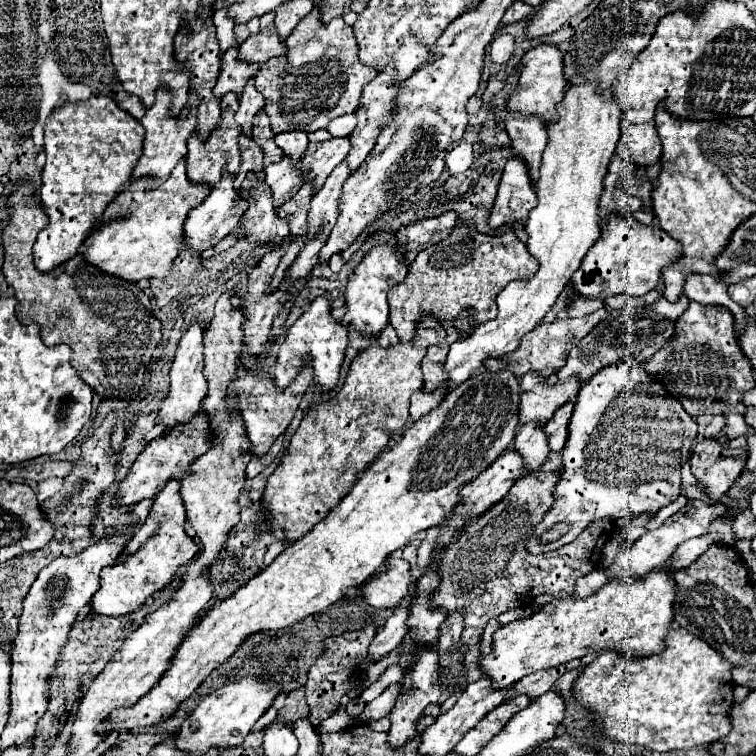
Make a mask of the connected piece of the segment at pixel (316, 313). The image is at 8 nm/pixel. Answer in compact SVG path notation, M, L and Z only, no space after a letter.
M317 297L309 303L309 309L289 327L281 347L279 347L279 357L275 365L275 381L279 387L287 387L291 379L297 375L297 371L311 361L313 373L315 373L315 383L321 385L325 391L333 389L337 379L339 379L339 369L343 363L347 347L347 325L343 321L335 321L331 317L331 307L325 297Z

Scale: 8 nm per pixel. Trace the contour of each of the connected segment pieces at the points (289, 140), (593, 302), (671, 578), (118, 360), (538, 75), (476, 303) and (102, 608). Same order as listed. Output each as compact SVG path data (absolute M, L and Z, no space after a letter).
M285 131L285 133L279 133L275 135L275 143L283 149L285 155L293 157L295 161L303 157L307 145L309 145L309 139L307 139L307 133L301 133L301 131Z
M577 295L573 299L573 305L567 305L567 315L569 317L583 317L583 315L595 313L601 307L603 307L603 301L601 299L587 299L587 297Z
M661 567L661 569L651 569L651 573L645 577L635 577L629 581L611 579L597 593L583 597L583 599L575 595L569 595L565 599L553 599L551 603L541 605L541 609L533 613L531 617L517 619L497 629L497 633L493 635L493 653L487 657L481 657L479 667L485 671L487 677L493 679L493 687L499 689L505 685L513 685L521 677L535 673L539 669L559 667L571 659L585 657L585 649L603 651L607 647L607 649L617 649L617 651L633 651L633 653L625 653L627 657L659 653L665 647L665 637L673 623L675 595L677 595L675 573L665 573L665 567Z
M19 187L7 199L9 223L3 229L3 247L5 247L3 275L7 283L15 289L15 297L19 301L17 319L21 323L31 323L31 321L39 323L47 345L59 345L59 343L69 345L73 351L73 359L71 359L73 369L81 379L87 381L93 393L97 393L101 399L129 401L137 397L145 387L147 365L151 363L151 357L161 343L161 321L153 315L151 299L143 293L143 289L139 289L137 283L101 273L87 261L85 261L85 273L75 273L73 277L67 277L67 273L41 273L33 261L33 243L39 231L47 227L49 217L41 201L35 199L33 193L27 193L21 189L31 189L31 187Z
M539 43L537 47L529 49L523 59L523 69L519 75L519 85L515 87L515 91L509 97L509 109L511 111L519 111L519 113L533 113L533 115L541 115L545 123L553 121L557 117L555 105L563 99L563 91L567 87L565 75L563 75L563 53L557 45L549 45L549 43Z
M457 221L451 235L437 245L421 251L409 265L407 277L389 289L387 301L391 307L389 323L397 331L401 341L413 337L415 321L421 313L431 313L445 327L447 337L443 343L431 345L423 357L423 381L427 391L435 391L445 381L443 363L453 341L467 337L479 323L497 315L495 297L513 279L531 277L539 269L537 259L527 253L527 245L519 241L513 229L499 235L485 235L475 229L473 221Z
M171 479L155 497L149 517L129 543L131 545L125 549L125 557L121 557L117 565L105 567L101 571L101 589L91 601L93 613L97 615L125 615L135 611L145 603L147 597L169 585L177 569L199 553L195 541L185 533L185 507L179 495L177 479Z

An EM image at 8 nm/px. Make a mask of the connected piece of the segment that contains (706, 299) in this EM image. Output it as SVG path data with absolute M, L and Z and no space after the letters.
M693 273L689 275L689 279L683 285L683 293L691 299L691 301L699 301L699 303L709 303L709 305L723 305L727 307L733 317L735 317L735 331L739 335L739 327L745 319L745 311L727 295L727 287L723 283L719 283L719 279L715 279L713 275L705 275L705 273Z

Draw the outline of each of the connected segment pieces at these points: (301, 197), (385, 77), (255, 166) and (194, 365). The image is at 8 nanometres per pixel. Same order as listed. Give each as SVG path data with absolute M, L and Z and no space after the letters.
M303 183L303 187L297 191L297 195L291 197L289 201L285 201L285 203L279 207L279 215L291 219L289 229L291 229L291 235L293 235L293 237L297 237L297 235L301 235L301 233L305 231L311 197L313 197L313 185L305 185L305 183Z
M393 67L385 69L385 73L379 73L365 85L359 101L359 123L351 133L353 147L347 155L351 171L361 167L383 131L383 123L393 117L393 93L397 93L397 89L399 85L393 81Z
M241 133L239 135L239 149L241 149L241 169L237 173L237 179L235 179L235 185L241 185L247 171L255 171L257 173L257 179L263 181L263 149L257 145L257 141L251 137L251 135L245 135Z
M193 323L179 341L179 347L177 347L177 353L173 359L173 367L169 373L169 377L171 377L169 395L161 403L159 419L157 419L157 423L165 425L165 431L169 431L177 423L187 423L197 413L197 409L201 409L201 401L207 395L207 381L203 375L203 333L205 333L205 329L199 323Z

